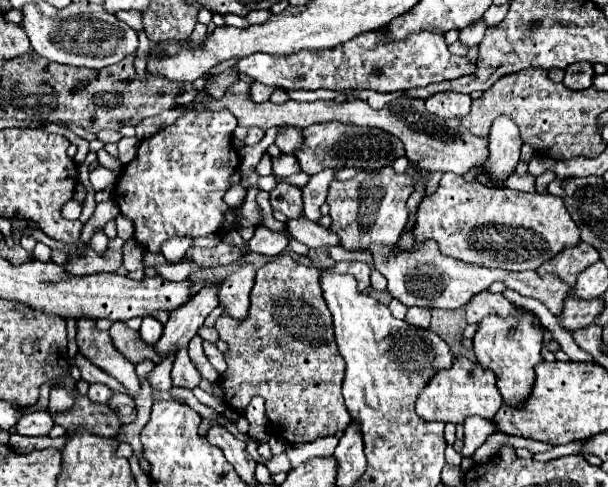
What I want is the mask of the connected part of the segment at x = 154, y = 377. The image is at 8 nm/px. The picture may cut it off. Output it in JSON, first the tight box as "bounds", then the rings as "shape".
{"bounds":[148,352,176,392],"shape":[[[176,352],[168,354],[168,356],[166,356],[166,362],[154,366],[154,370],[148,374],[148,382],[152,384],[154,390],[160,390],[160,392],[168,392],[168,390],[170,390],[170,384],[172,384],[170,368],[172,368],[174,358],[176,358]]]}

